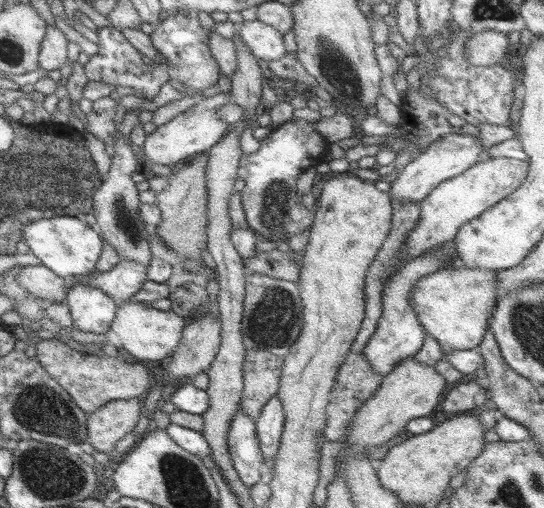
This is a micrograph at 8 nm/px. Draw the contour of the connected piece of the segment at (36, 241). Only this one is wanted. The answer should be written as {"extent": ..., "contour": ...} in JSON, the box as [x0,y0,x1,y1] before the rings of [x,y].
{"extent":[22,216,103,278],"contour":[[[73,216],[38,219],[25,224],[22,230],[22,241],[29,248],[29,255],[35,255],[41,265],[62,278],[72,278],[96,270],[97,260],[103,252],[100,237],[83,218]]]}

